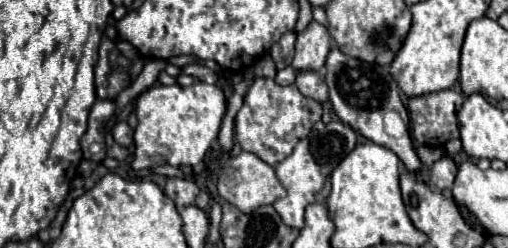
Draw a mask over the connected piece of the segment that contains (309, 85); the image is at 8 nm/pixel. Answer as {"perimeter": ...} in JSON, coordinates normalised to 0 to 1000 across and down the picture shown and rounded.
{"perimeter":[[[587,286],[583,294],[583,351],[594,367],[594,383],[638,415],[646,399],[646,351],[638,310],[626,286]]]}

